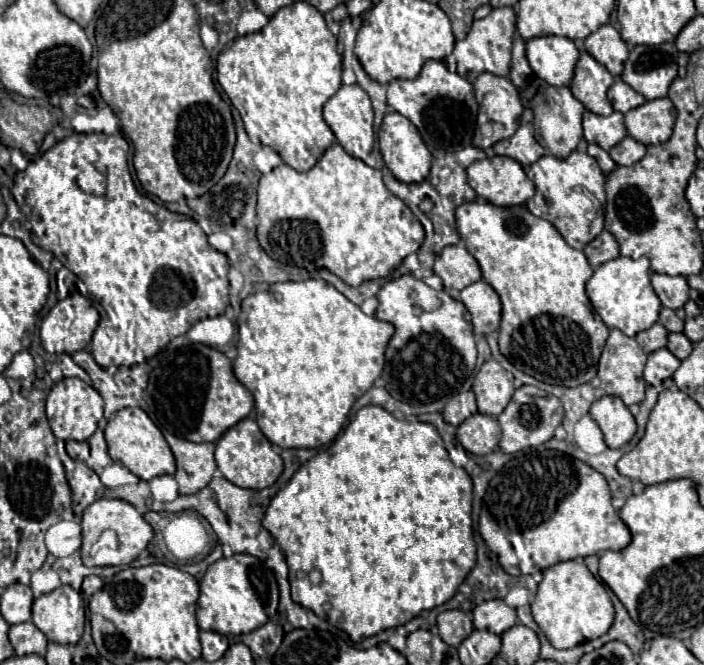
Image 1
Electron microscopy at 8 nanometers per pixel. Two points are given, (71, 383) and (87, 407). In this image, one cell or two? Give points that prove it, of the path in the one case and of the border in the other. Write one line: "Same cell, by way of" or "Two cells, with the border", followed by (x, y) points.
Same cell, by way of (77, 402), (85, 405)

